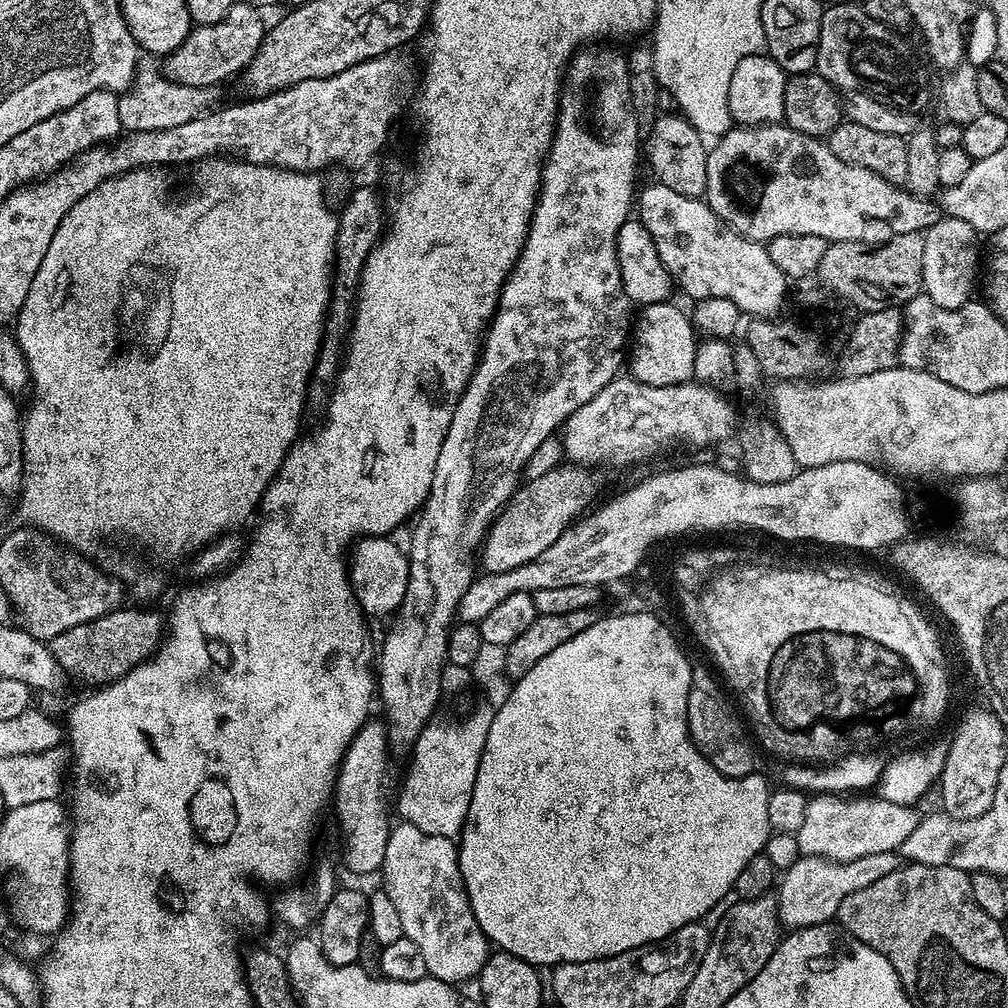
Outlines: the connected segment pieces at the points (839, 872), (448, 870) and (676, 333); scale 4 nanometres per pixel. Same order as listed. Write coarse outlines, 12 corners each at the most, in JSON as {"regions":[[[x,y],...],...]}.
{"regions":[[[896,852],[801,855],[774,895],[780,923],[829,923],[854,890],[902,866]],[[389,831],[382,891],[428,975],[490,955],[449,837]],[[645,305],[628,372],[648,386],[694,378],[698,343],[686,312]]]}

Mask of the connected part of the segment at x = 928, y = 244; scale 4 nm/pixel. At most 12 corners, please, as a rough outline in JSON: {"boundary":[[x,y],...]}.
{"boundary":[[939,217],[923,233],[923,295],[954,310],[973,299],[979,235]]}

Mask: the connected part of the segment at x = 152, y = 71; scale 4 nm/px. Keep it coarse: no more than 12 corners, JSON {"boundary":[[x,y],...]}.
{"boundary":[[151,55],[117,97],[128,134],[173,129],[209,109],[211,91],[175,83]]}

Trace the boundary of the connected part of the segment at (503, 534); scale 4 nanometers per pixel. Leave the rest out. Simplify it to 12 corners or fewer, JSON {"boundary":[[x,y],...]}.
{"boundary":[[597,473],[527,481],[482,545],[488,574],[538,558],[593,507]]}

